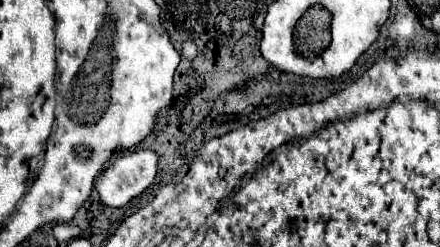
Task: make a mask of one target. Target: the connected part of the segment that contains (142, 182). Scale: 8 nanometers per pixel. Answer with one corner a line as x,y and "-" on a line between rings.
152,149
130,151
118,157
96,181
106,207
124,207
130,199
146,191
158,173
158,153

